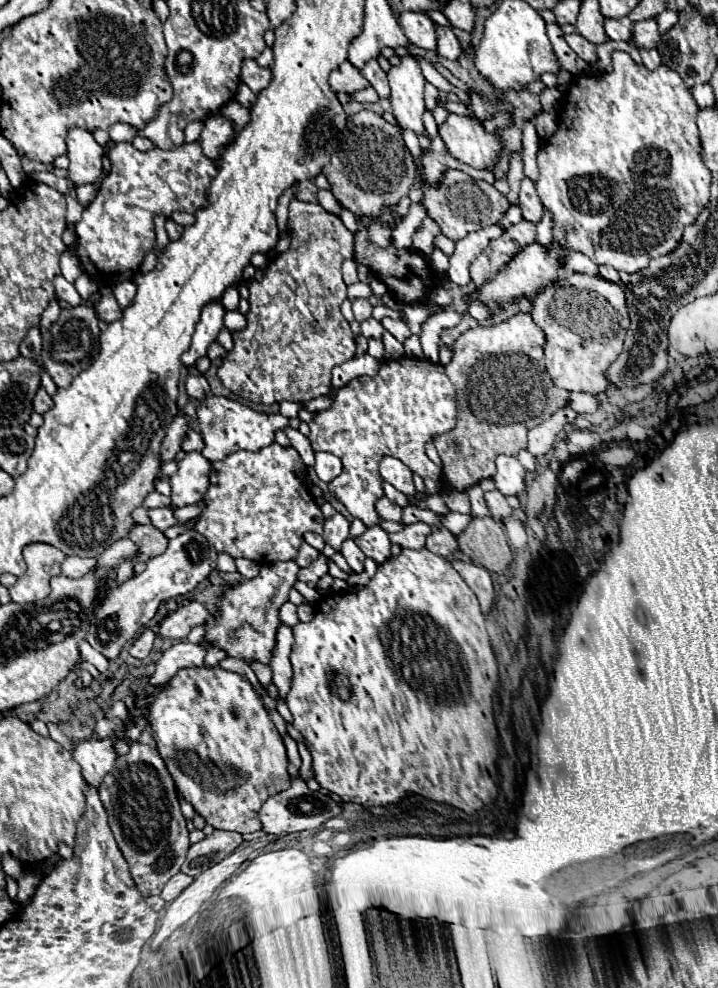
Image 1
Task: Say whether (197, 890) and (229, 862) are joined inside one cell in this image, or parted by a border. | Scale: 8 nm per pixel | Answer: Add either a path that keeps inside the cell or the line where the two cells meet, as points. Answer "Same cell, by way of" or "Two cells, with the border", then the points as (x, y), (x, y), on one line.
Same cell, by way of (217, 879)

